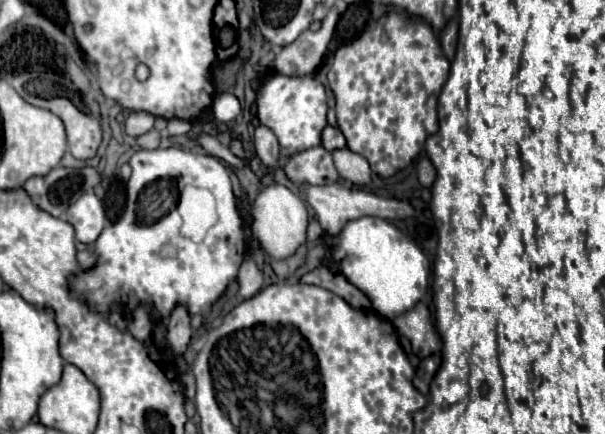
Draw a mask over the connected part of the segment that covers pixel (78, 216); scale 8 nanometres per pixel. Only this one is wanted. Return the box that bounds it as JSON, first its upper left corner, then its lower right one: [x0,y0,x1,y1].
[65,192,105,244]

